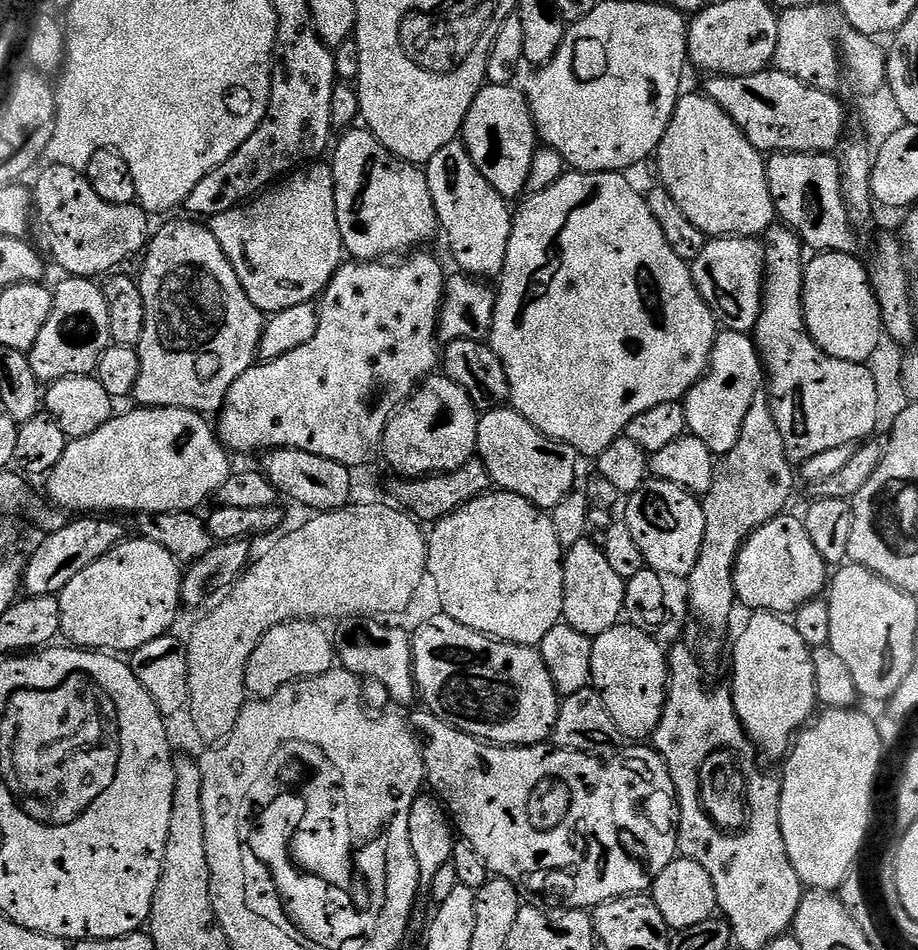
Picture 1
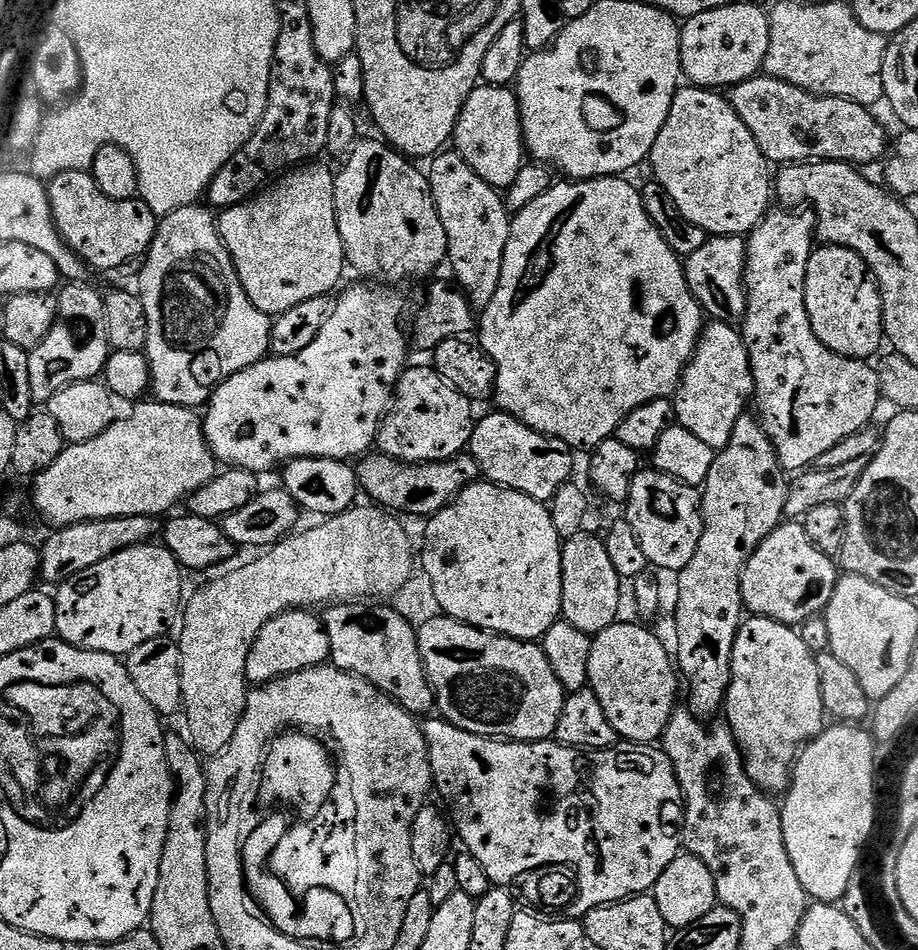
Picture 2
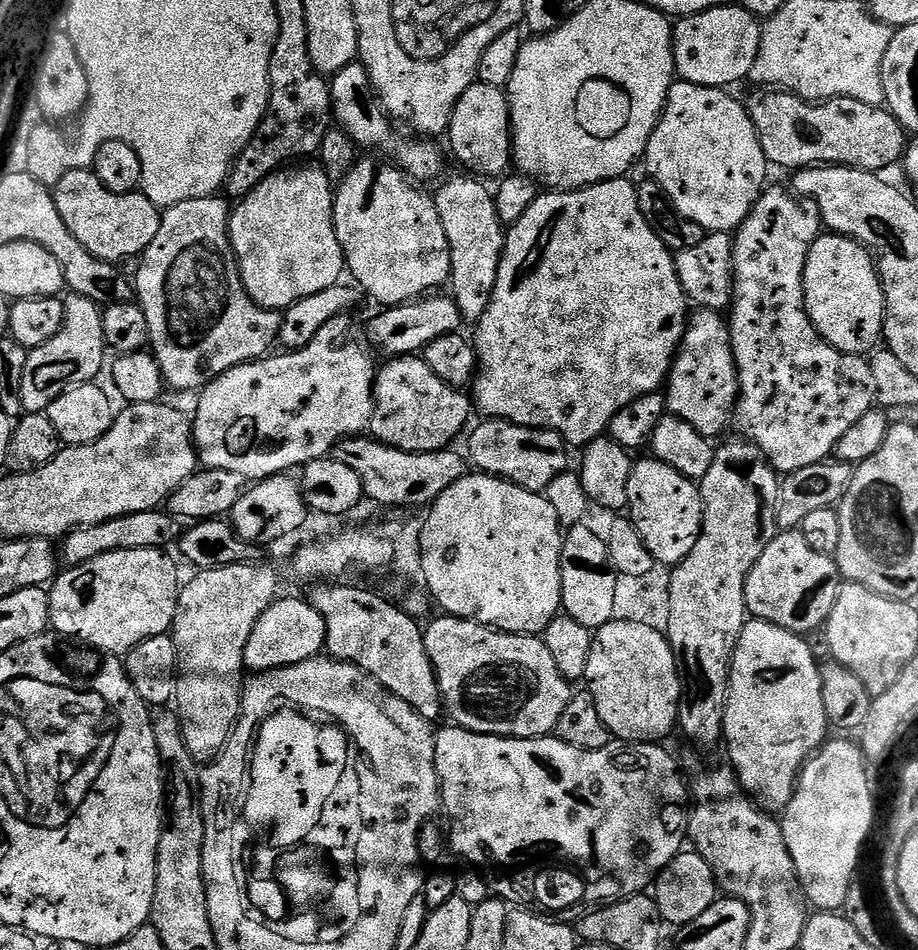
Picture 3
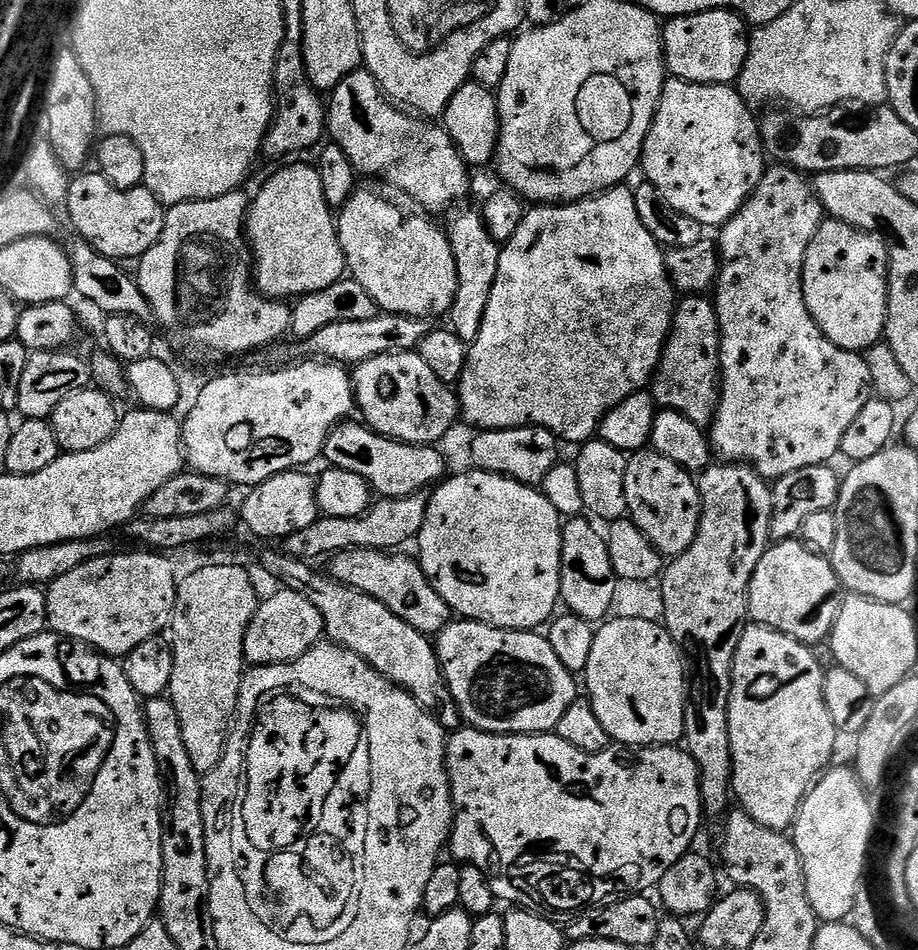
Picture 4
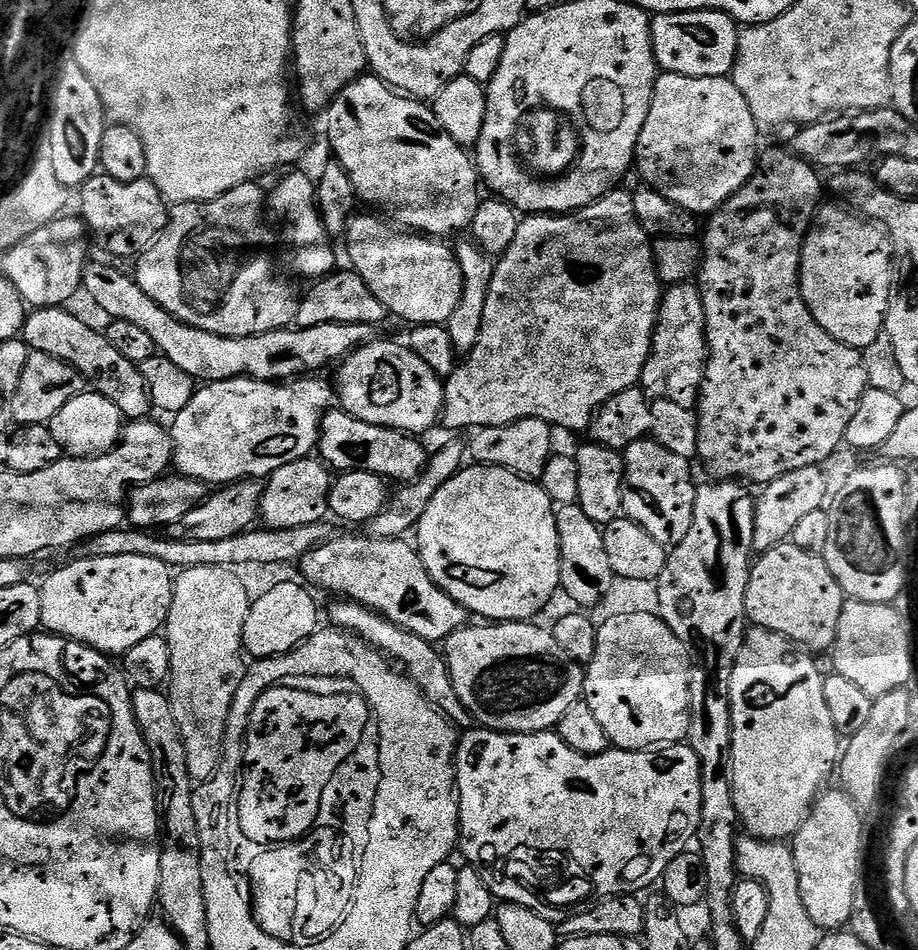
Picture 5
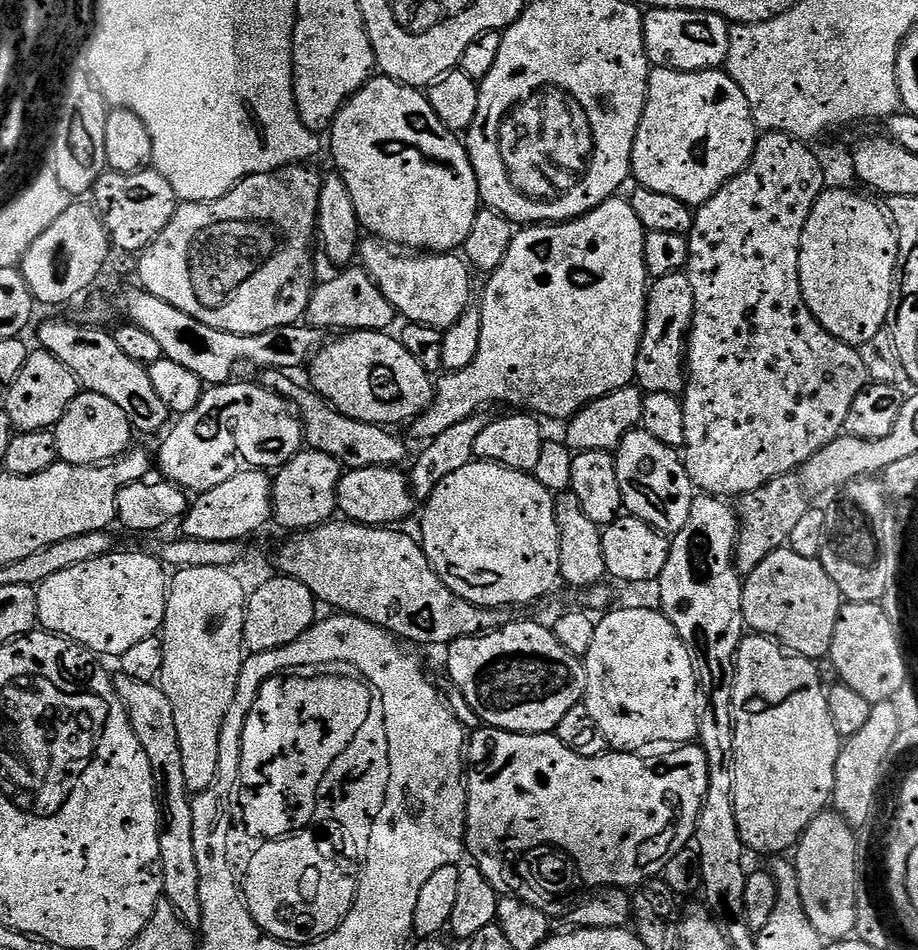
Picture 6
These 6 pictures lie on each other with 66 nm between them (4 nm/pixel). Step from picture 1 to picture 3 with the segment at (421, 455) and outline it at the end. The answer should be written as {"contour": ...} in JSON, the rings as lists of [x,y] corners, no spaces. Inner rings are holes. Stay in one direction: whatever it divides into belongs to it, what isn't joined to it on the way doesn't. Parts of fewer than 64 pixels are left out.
{"contour":[[[401,356],[385,364],[388,365],[376,373],[376,412],[370,425],[371,435],[403,452],[445,451],[451,445],[448,443],[469,427],[473,401],[469,397],[467,400],[461,389],[444,384],[422,358]]]}

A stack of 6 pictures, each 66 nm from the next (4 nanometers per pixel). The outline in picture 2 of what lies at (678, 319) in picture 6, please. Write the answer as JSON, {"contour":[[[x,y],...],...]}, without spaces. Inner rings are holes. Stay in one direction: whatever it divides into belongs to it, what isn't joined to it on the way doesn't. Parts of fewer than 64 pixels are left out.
{"contour":[[[712,320],[705,323],[700,342],[688,364],[688,370],[676,389],[674,420],[695,434],[713,450],[725,448],[734,434],[738,418],[746,414],[756,387],[750,366],[750,354],[741,329],[735,323]]]}

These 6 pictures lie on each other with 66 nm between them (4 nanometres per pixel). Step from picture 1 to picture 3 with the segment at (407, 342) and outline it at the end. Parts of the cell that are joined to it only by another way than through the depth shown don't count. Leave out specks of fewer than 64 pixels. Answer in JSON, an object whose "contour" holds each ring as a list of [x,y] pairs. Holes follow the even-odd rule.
{"contour":[[[339,316],[322,330],[304,348],[285,351],[285,356],[269,355],[263,360],[254,360],[251,364],[243,364],[237,368],[231,368],[225,376],[219,376],[211,384],[207,384],[199,393],[200,401],[196,404],[196,416],[194,415],[194,443],[198,453],[198,460],[205,469],[226,470],[231,473],[244,476],[245,481],[259,482],[267,480],[270,476],[291,473],[291,468],[299,469],[312,460],[323,460],[335,449],[341,440],[346,440],[369,431],[372,423],[372,416],[376,412],[376,373],[378,364],[375,364],[367,352],[370,352],[369,345],[363,339],[356,337],[356,332],[352,329],[351,319],[348,316]]]}

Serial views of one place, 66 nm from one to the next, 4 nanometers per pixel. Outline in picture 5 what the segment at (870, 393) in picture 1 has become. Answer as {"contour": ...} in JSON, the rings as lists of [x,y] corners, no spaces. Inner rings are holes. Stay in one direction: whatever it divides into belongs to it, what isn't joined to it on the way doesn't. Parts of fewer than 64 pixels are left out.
{"contour":[[[772,148],[768,152],[767,149],[761,155],[750,182],[746,182],[746,186],[742,186],[742,190],[731,196],[717,212],[711,213],[709,220],[712,221],[709,222],[704,236],[702,232],[702,261],[698,273],[698,287],[706,310],[708,369],[704,372],[705,382],[700,388],[700,402],[695,409],[696,425],[700,435],[696,456],[704,459],[705,466],[716,475],[713,477],[743,478],[745,481],[753,480],[754,483],[760,484],[759,486],[766,486],[771,480],[776,480],[787,472],[823,465],[823,460],[830,459],[835,454],[836,447],[844,444],[846,426],[850,426],[850,418],[854,418],[854,410],[858,410],[858,402],[869,388],[863,351],[846,346],[830,334],[826,334],[826,330],[818,326],[814,314],[810,314],[808,303],[800,289],[800,255],[804,238],[822,204],[819,175],[821,176],[821,173],[813,165],[797,156],[795,152],[783,152],[780,148]]]}

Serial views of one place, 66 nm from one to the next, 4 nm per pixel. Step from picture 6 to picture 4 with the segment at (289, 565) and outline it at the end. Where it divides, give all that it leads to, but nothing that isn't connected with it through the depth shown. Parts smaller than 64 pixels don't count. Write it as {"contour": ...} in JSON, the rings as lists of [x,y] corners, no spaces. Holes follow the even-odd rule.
{"contour":[[[354,548],[337,552],[331,557],[331,579],[357,588],[362,594],[377,599],[388,607],[403,622],[408,622],[414,629],[423,632],[425,636],[435,637],[454,619],[452,607],[434,590],[432,583],[420,568],[419,559],[404,554],[389,554],[379,552],[376,548]]]}

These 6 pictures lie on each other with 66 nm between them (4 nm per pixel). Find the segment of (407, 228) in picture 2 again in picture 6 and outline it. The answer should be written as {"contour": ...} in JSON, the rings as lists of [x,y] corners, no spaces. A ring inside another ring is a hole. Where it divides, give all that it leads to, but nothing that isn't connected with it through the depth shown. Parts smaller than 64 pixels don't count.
{"contour":[[[364,238],[358,249],[358,260],[382,294],[386,294],[390,306],[394,306],[396,313],[407,323],[443,330],[454,326],[464,312],[473,307],[474,272],[463,255],[397,254],[379,238]]]}

